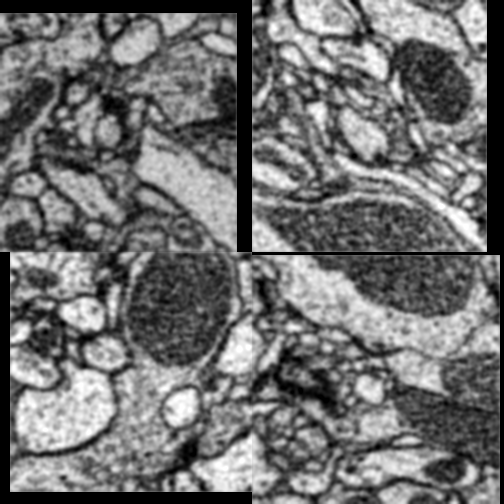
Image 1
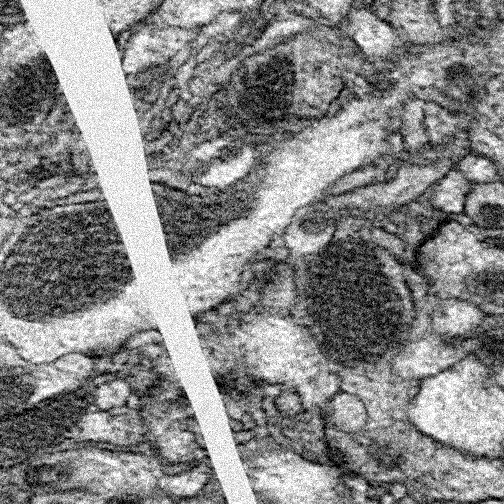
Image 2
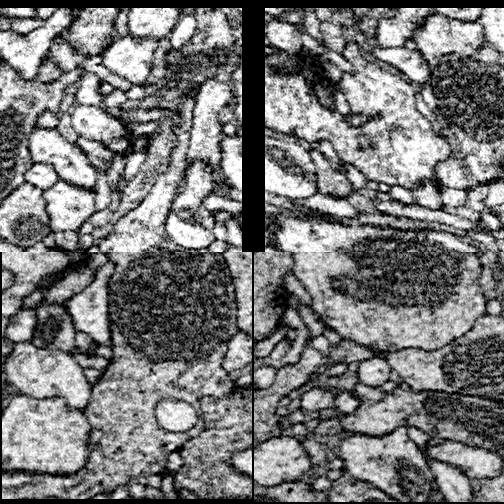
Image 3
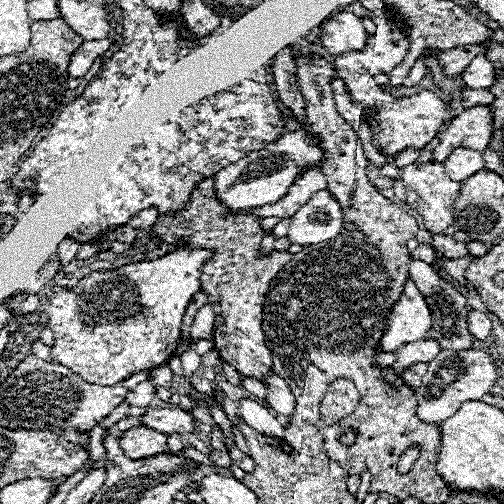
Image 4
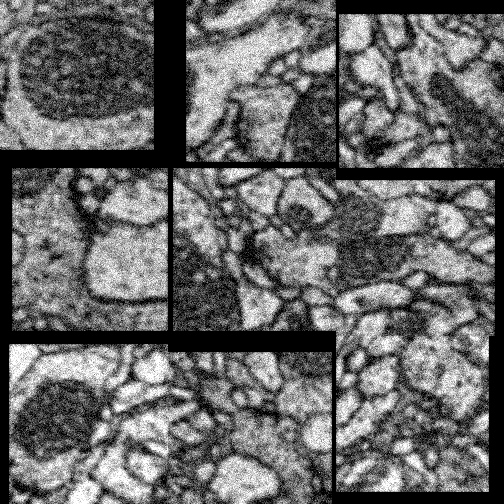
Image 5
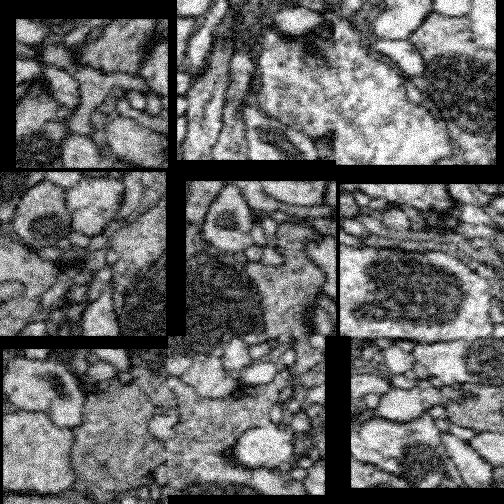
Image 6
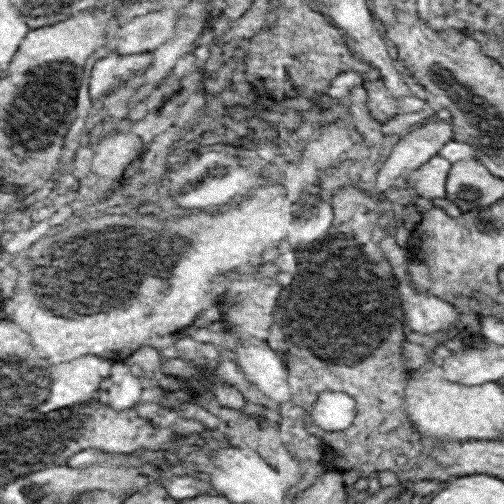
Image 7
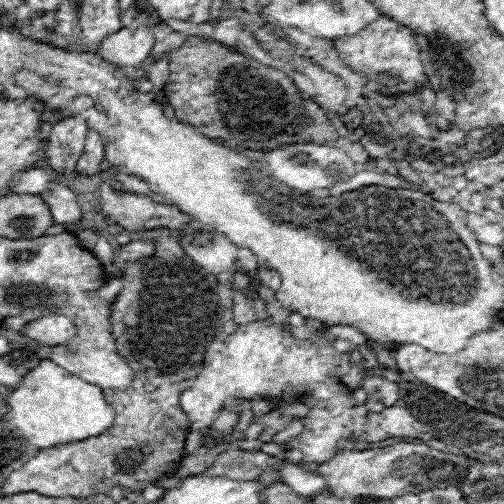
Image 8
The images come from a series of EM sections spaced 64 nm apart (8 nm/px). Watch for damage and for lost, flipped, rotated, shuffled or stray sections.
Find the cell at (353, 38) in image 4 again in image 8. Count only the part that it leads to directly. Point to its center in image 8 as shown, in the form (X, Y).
(126, 48)

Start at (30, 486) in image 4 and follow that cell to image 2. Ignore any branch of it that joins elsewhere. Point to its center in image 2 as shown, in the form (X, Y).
(115, 474)

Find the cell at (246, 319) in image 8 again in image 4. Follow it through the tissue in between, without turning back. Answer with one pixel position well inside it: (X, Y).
(237, 281)

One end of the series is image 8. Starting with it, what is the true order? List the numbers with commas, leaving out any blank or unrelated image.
8, 2, 1, 7, 5, 3, 6, 4

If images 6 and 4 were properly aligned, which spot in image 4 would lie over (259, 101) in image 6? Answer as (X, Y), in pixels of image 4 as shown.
(275, 134)

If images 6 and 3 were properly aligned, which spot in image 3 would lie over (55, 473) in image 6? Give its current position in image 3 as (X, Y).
(64, 459)

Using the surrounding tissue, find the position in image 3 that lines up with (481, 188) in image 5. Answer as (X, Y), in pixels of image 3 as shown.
(343, 339)

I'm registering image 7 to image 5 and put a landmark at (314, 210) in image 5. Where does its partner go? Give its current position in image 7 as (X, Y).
(483, 187)

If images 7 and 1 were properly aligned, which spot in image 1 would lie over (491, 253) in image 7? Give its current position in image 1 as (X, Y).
(24, 258)

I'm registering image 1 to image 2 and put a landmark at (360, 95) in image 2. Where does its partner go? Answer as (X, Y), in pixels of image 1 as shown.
(140, 112)

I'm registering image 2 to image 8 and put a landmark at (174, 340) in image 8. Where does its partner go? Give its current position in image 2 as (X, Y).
(357, 324)

